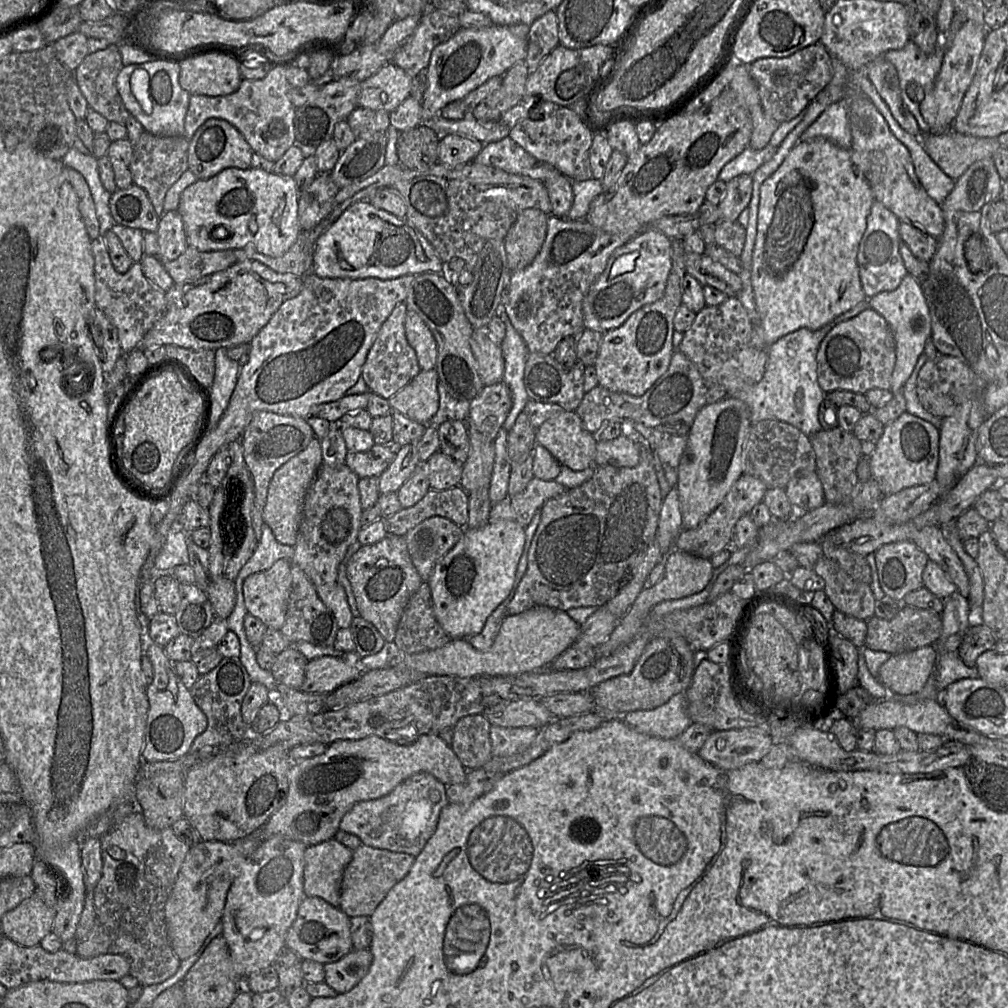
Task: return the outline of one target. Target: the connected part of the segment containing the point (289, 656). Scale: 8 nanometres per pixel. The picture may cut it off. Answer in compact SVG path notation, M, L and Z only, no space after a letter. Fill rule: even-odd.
M291 646L277 654L270 672L278 684L294 690L301 690L308 662L295 646Z

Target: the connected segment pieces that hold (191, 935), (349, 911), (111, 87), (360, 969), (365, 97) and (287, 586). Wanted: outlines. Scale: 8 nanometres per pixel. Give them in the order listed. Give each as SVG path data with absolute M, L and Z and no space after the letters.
M200 841L187 852L165 904L167 935L175 955L181 961L196 954L220 922L227 892L245 859L231 842Z
M361 845L355 851L353 851L351 861L345 867L345 870L343 872L340 903L338 908L348 917L370 917L374 910L377 908L377 906L385 898L389 890L408 874L414 861L415 857L410 854L391 852L389 850L381 850Z
M110 44L106 49L89 53L73 71L74 78L89 107L103 115L109 122L119 124L125 124L131 115L116 87L116 78L123 66L118 44Z
M369 948L352 950L340 960L323 964L324 982L338 994L350 991L368 973L373 961Z
M392 62L360 82L357 107L391 112L411 96L413 77Z
M278 560L268 570L251 574L243 583L243 596L247 612L259 618L268 628L280 630L285 622L291 590L291 561Z

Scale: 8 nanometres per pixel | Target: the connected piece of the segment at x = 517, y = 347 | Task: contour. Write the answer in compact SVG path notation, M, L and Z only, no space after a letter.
M499 304L496 309L496 315L506 325L505 336L501 343L504 359L502 382L511 390L512 407L502 427L508 432L514 425L517 416L524 410L526 403L529 401L524 387L524 370L529 352L523 338L510 323L505 312L505 304Z

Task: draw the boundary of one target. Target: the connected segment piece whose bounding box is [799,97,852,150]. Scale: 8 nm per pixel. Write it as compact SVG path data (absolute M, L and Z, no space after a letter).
M844 97L829 105L802 133L799 141L808 141L814 138L824 138L840 148L851 149L852 135L849 110Z

